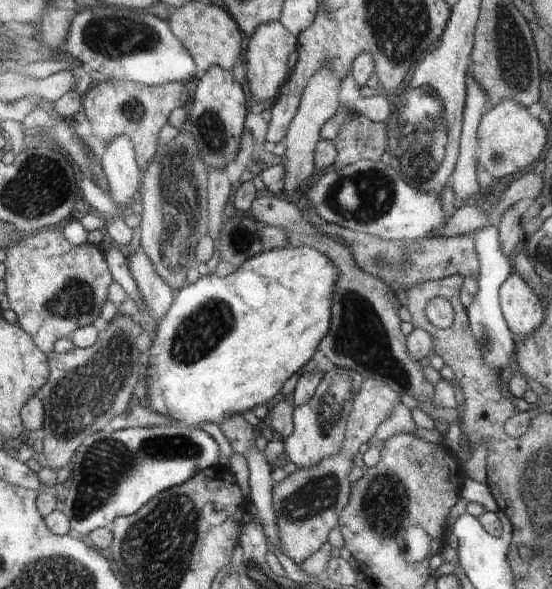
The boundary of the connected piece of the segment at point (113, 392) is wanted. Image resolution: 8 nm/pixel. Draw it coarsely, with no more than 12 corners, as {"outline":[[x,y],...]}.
{"outline":[[128,316],[87,349],[52,351],[41,486],[105,424],[143,378]]}

